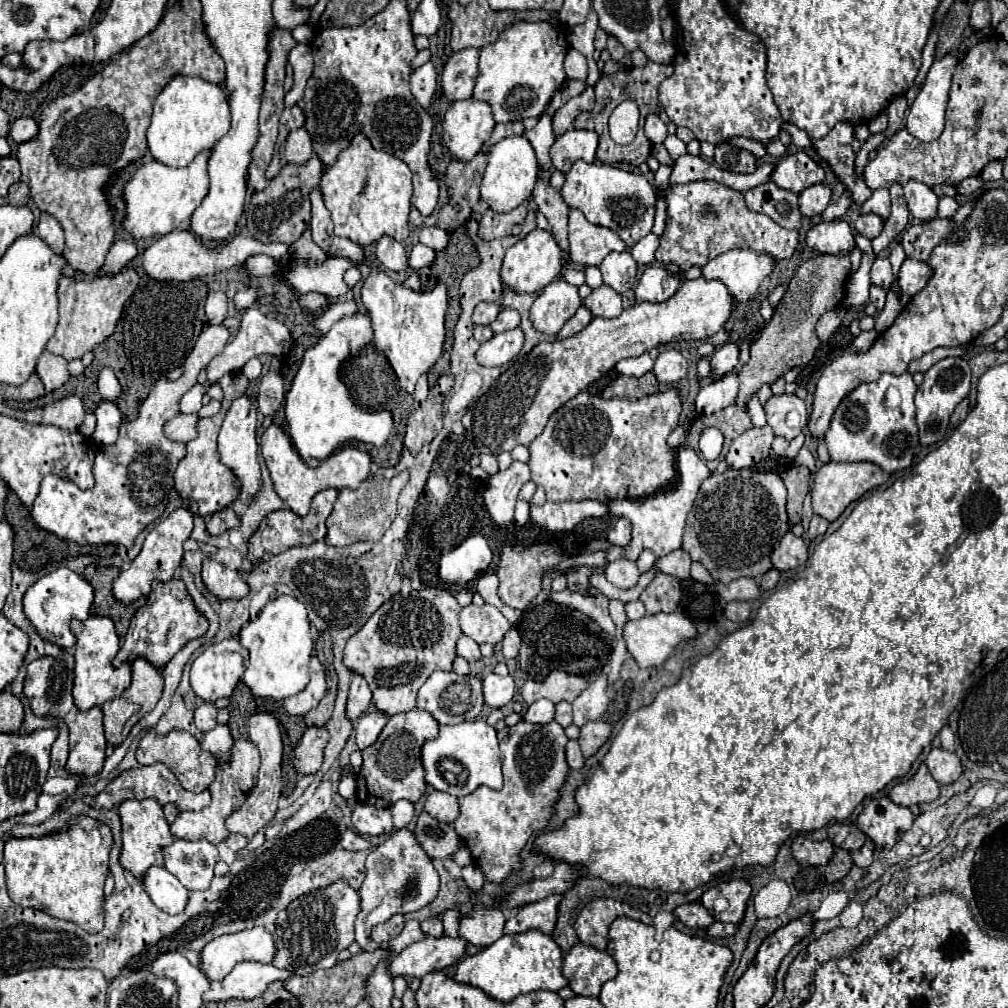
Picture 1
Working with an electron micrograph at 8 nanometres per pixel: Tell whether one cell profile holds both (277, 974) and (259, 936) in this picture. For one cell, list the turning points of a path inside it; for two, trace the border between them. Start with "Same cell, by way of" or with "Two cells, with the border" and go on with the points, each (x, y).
Two cells, with the border (211, 981), (222, 981), (238, 963), (244, 961), (272, 963)

